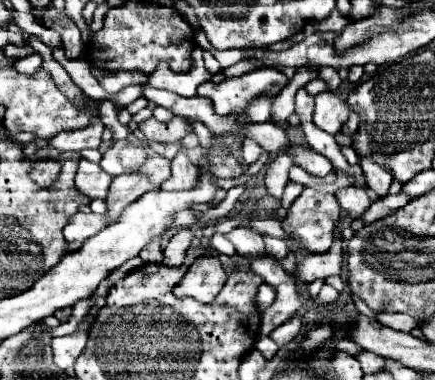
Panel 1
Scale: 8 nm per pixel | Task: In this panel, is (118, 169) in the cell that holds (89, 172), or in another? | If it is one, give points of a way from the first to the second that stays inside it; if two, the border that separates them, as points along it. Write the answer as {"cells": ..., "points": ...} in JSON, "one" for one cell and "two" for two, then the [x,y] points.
{"cells":"two","points":[[99,164],[109,175],[112,175],[114,178]]}

